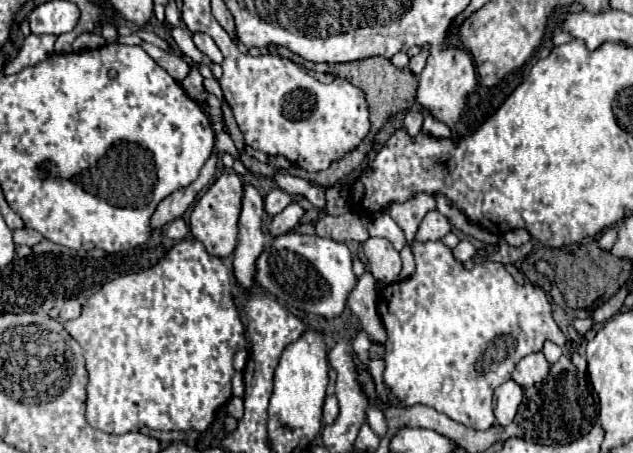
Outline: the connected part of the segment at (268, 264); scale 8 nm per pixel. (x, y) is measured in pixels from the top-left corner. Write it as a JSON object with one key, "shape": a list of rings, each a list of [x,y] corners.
{"shape":[[[307,234],[277,236],[269,252],[265,250],[257,260],[257,284],[279,302],[297,310],[315,312],[321,316],[335,316],[345,310],[347,296],[355,288],[357,278],[351,268],[351,252],[345,244],[331,238]]]}

